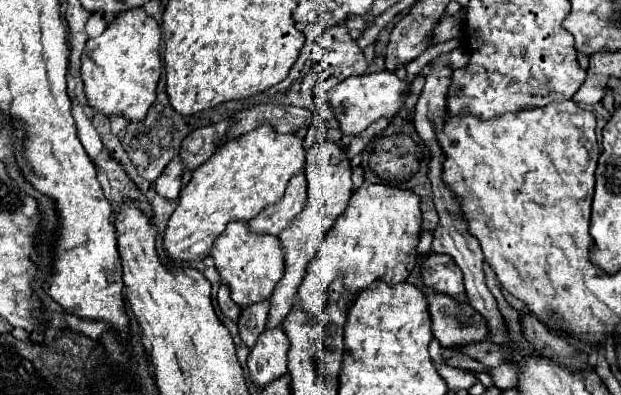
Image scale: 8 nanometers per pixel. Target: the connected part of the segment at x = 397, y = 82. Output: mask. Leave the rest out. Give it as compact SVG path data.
M379 71L379 73L345 79L343 83L339 83L331 91L327 91L325 99L317 99L317 95L315 95L315 105L323 105L323 103L331 105L341 123L341 131L347 135L359 135L361 131L365 131L371 123L375 123L381 117L391 121L405 107L407 95L409 95L407 81L399 79L391 71Z

